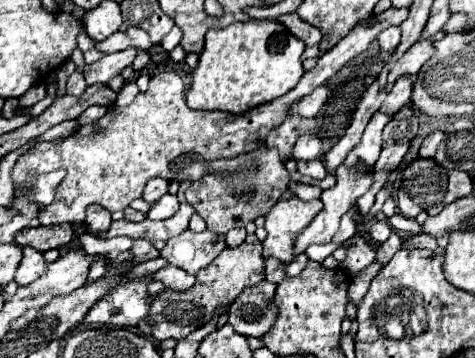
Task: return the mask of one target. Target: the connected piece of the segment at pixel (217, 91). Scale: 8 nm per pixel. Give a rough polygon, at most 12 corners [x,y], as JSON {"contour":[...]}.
{"contour":[[277,20],[209,30],[187,106],[243,114],[301,80]]}

